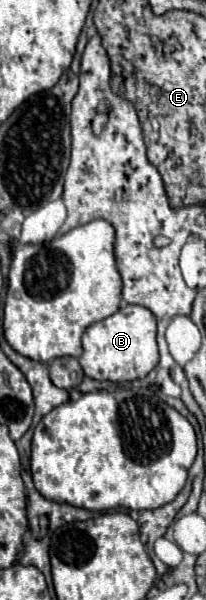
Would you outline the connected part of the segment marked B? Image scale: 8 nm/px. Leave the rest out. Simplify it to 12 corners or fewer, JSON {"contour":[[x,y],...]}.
{"contour":[[125,304],[83,334],[93,380],[145,378],[159,362],[155,316]]}

